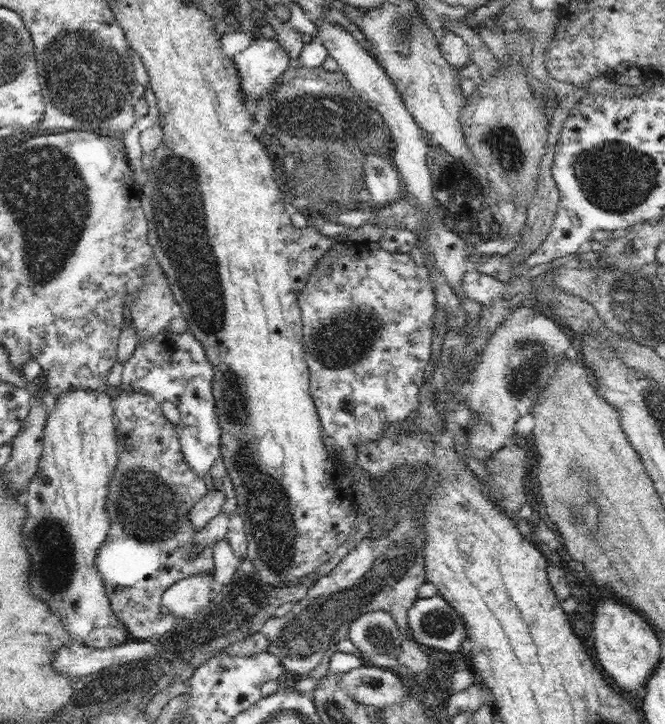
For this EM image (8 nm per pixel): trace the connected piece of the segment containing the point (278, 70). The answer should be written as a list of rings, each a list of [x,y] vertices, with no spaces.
[[[273,38],[251,40],[248,48],[234,56],[237,78],[242,78],[242,90],[248,90],[252,100],[264,100],[282,86],[283,72],[289,56],[286,49]]]

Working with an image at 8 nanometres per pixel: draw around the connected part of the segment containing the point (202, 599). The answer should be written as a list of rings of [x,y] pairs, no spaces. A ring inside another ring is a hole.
[[[196,574],[168,588],[163,594],[163,606],[170,616],[195,616],[208,608],[212,600],[208,599],[208,586],[215,586],[214,574],[203,576]]]

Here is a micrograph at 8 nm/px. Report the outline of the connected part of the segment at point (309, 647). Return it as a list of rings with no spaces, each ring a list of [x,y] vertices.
[[[404,506],[394,528],[388,529],[379,539],[372,539],[368,535],[364,537],[356,546],[348,549],[348,554],[335,568],[307,590],[305,597],[286,608],[286,614],[272,616],[263,624],[260,632],[269,642],[267,652],[280,660],[284,672],[306,676],[320,664],[330,646],[347,639],[349,626],[357,618],[373,610],[386,610],[401,628],[402,648],[397,661],[409,670],[412,695],[418,701],[423,701],[425,687],[417,684],[426,682],[431,665],[416,636],[410,632],[407,612],[418,600],[416,589],[427,582],[424,547],[426,542],[422,540],[422,530],[416,528],[416,520],[412,520],[412,508]]]

